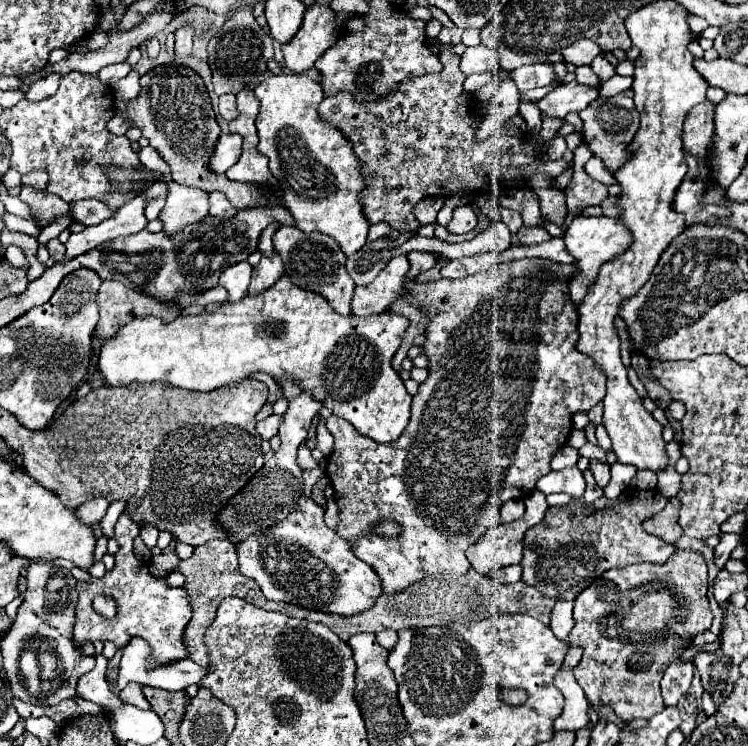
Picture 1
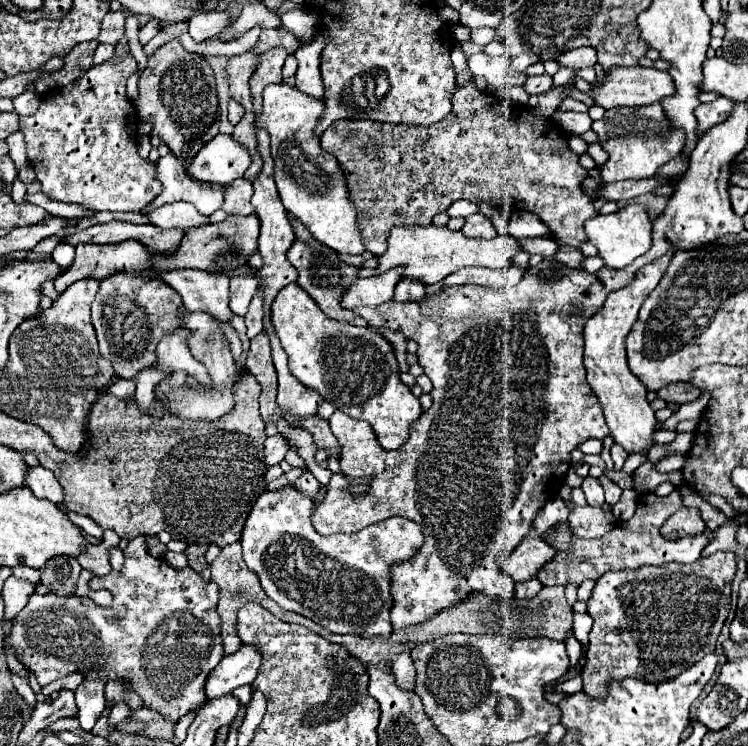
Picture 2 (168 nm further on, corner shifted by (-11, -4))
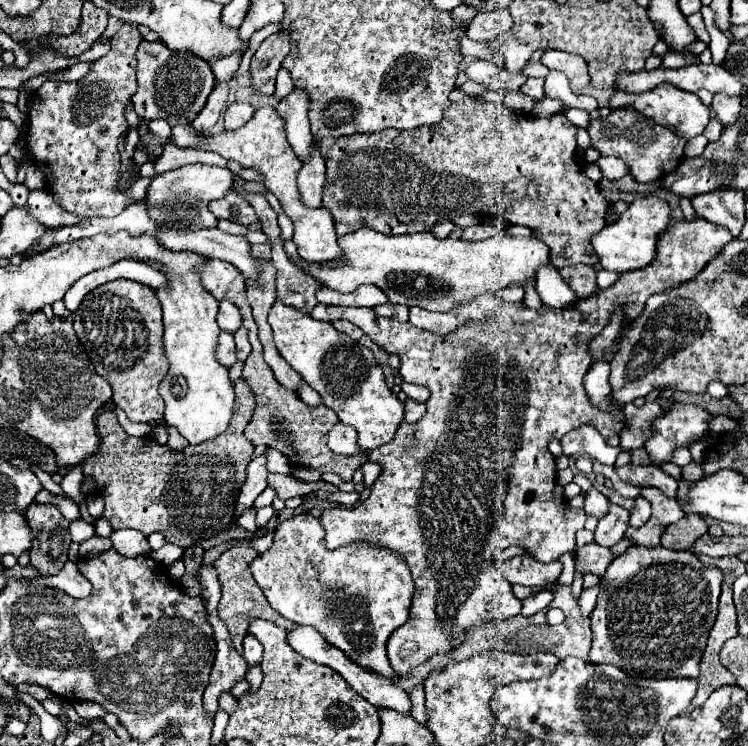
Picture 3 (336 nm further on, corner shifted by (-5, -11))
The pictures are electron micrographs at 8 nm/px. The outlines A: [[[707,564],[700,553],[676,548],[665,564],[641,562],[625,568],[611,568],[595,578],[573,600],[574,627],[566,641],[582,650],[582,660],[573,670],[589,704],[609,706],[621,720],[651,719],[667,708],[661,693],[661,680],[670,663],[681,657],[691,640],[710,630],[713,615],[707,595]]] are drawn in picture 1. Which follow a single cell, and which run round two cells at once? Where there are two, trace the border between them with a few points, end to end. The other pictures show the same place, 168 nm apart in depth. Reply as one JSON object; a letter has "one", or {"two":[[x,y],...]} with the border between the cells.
{"A":"one"}

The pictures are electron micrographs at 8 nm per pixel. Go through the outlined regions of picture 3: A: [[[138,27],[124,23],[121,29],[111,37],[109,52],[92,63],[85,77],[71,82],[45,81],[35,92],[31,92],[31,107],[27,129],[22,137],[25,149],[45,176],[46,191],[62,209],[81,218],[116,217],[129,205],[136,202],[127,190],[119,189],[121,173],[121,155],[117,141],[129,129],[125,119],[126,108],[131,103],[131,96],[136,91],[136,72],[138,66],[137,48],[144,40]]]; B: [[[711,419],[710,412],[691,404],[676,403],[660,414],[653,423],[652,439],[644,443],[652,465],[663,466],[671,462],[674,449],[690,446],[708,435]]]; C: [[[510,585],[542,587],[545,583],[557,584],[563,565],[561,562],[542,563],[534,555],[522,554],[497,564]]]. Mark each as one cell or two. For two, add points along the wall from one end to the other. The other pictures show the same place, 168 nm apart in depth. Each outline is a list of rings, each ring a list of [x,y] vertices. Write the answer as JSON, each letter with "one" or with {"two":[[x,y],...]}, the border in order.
{"A":"one","B":"one","C":"one"}

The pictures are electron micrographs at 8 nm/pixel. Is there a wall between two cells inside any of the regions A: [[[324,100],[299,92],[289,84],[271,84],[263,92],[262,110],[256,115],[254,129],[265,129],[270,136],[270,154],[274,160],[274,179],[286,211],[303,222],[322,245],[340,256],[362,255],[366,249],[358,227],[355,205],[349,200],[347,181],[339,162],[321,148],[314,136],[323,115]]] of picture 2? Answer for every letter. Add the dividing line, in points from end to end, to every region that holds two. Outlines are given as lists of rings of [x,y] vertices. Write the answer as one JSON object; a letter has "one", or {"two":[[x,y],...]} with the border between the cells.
{"A":"one"}

